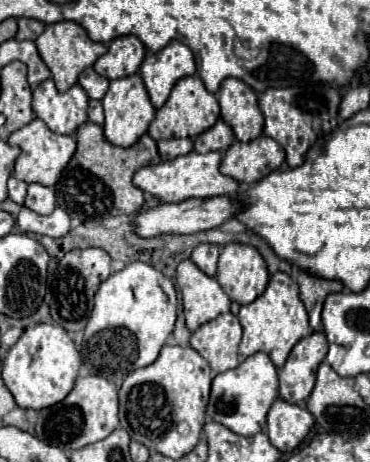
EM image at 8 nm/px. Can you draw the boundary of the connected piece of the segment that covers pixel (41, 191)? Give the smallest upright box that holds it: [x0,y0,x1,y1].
[24,184,56,214]

